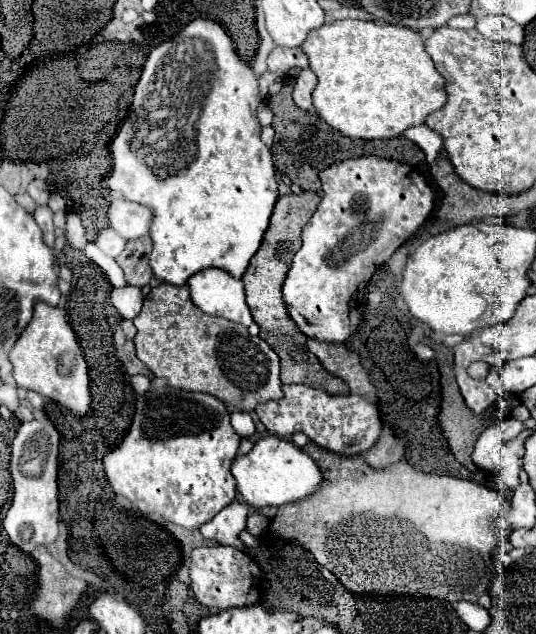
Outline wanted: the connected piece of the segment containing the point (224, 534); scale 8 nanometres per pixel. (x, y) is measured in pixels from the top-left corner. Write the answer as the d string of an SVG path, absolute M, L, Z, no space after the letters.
M234 499L212 521L204 523L200 531L204 537L214 539L220 545L232 545L244 549L244 545L238 541L238 533L246 529L246 517L248 517L248 505L244 501Z

